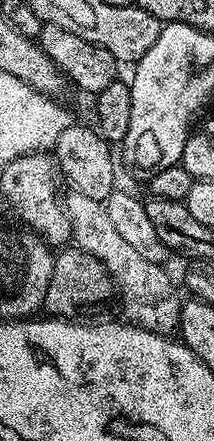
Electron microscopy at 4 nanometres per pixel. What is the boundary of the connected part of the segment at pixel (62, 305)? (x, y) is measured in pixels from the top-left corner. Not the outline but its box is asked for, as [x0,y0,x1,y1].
[44,245,115,321]

